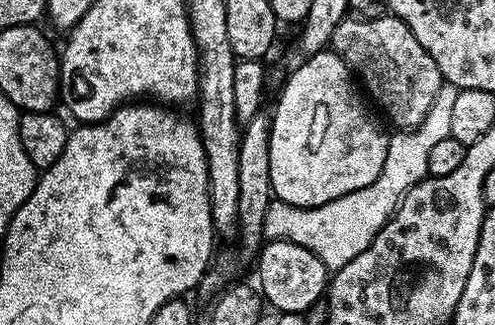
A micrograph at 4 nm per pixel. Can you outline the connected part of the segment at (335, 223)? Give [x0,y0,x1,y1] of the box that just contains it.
[265,83,457,271]

